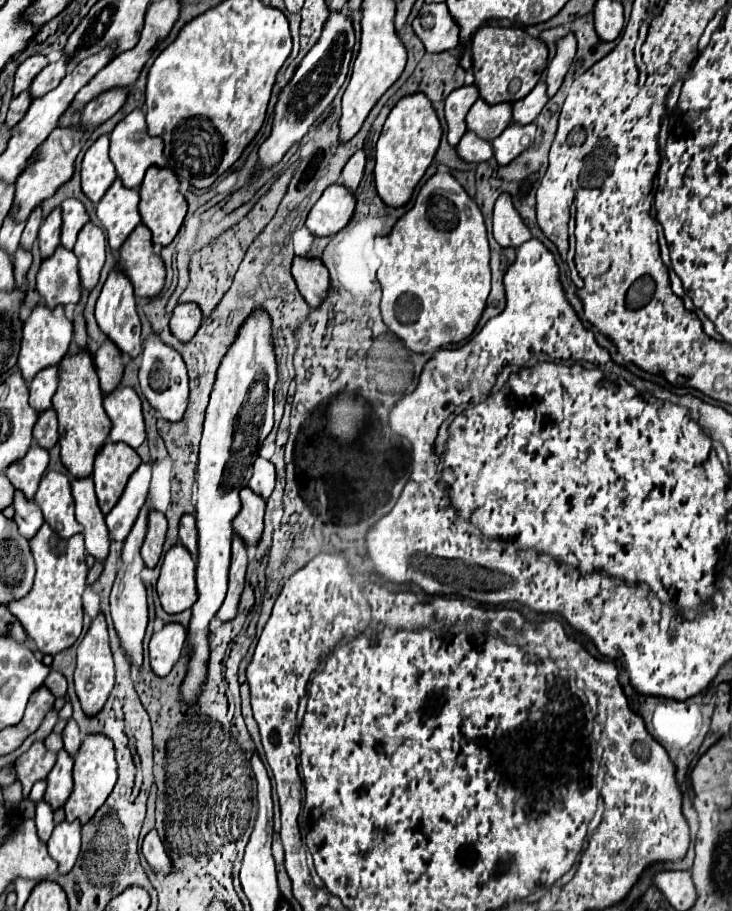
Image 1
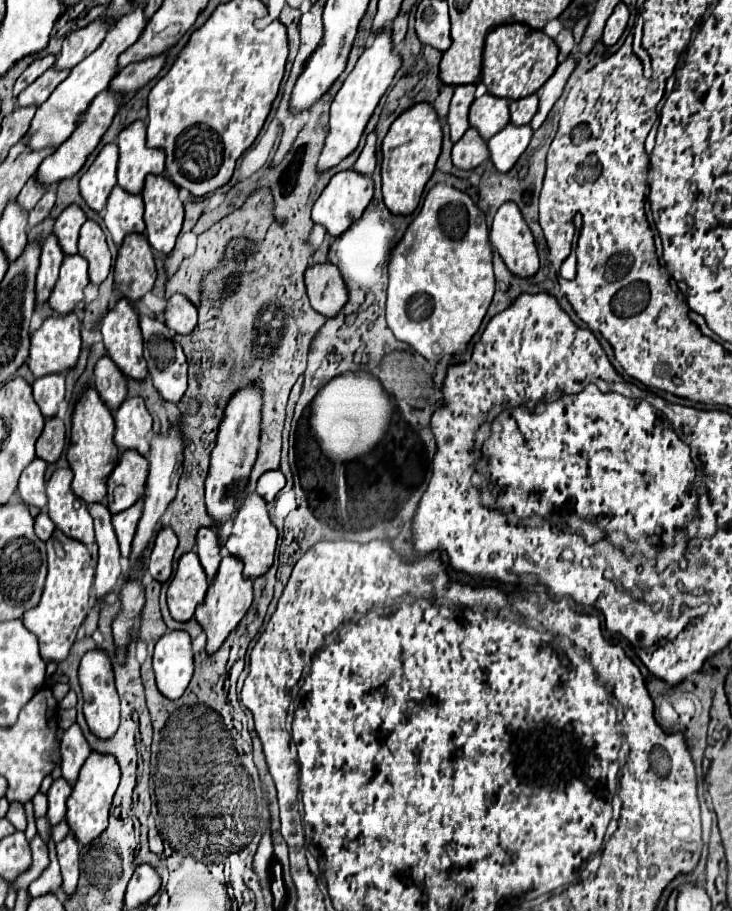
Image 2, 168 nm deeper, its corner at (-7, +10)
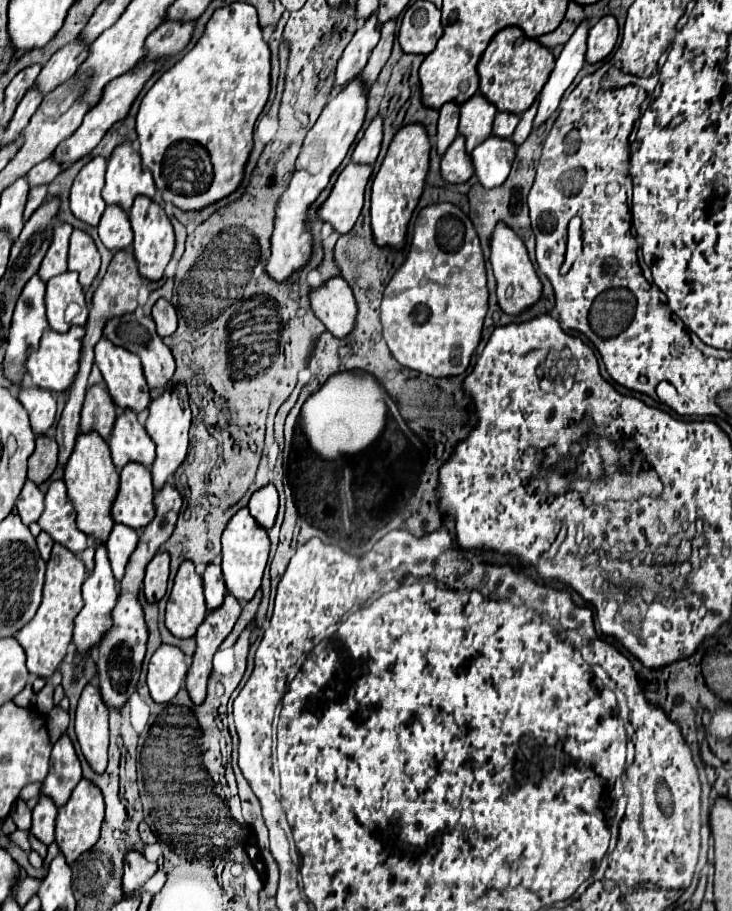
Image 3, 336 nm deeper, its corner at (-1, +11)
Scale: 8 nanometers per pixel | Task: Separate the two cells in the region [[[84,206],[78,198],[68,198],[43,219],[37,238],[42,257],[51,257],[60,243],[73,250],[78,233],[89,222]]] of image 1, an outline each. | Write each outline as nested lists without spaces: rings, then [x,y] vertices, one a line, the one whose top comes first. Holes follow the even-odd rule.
[[[68,198],[61,205],[61,243],[73,250],[76,239],[83,226],[89,222],[88,212],[78,198]]]
[[[61,206],[54,208],[50,215],[43,219],[37,238],[42,257],[51,257],[61,243],[61,223]]]

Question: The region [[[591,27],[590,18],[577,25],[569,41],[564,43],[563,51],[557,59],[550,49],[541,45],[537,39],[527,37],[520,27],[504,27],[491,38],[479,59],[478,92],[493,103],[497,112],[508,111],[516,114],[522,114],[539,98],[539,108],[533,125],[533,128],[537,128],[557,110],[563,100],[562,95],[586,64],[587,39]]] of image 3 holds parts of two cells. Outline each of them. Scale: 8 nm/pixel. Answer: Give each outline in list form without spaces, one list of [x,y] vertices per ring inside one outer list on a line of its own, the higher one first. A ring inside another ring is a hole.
[[[590,18],[577,25],[575,32],[564,43],[563,51],[556,59],[553,72],[543,86],[539,98],[539,108],[534,119],[533,128],[544,123],[557,110],[562,102],[562,95],[573,83],[580,69],[586,64],[587,39],[592,24]]]
[[[504,27],[491,38],[481,55],[477,72],[480,77],[478,92],[481,92],[497,112],[522,114],[537,100],[543,86],[553,72],[556,59],[553,53],[537,39],[527,37],[520,27]]]

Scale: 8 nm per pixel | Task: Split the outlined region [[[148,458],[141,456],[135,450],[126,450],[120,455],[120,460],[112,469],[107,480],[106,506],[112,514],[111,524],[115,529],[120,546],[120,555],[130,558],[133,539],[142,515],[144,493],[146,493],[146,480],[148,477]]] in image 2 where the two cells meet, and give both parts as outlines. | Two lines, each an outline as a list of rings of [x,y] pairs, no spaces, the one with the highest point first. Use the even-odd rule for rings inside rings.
[[[126,450],[107,480],[106,506],[112,515],[119,514],[144,499],[148,477],[148,458],[135,450]]]
[[[144,499],[138,500],[128,508],[123,510],[119,514],[112,515],[111,524],[115,529],[117,540],[120,546],[120,555],[123,558],[130,558],[133,539],[138,527],[140,516],[142,515]]]

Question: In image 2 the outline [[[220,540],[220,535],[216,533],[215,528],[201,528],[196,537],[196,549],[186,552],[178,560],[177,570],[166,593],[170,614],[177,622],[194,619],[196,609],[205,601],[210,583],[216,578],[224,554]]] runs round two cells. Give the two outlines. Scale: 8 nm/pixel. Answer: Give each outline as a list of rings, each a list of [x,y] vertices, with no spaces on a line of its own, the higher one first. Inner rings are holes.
[[[201,528],[196,537],[195,551],[210,582],[216,578],[224,554],[220,540],[220,535],[216,533],[215,528]]]
[[[196,551],[186,552],[178,560],[177,570],[167,590],[167,605],[177,622],[194,619],[196,609],[203,604],[210,586]]]

